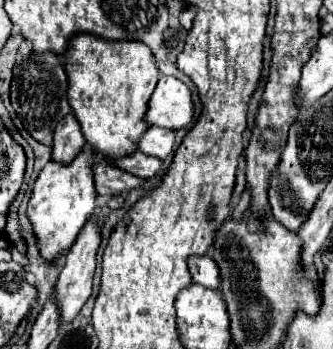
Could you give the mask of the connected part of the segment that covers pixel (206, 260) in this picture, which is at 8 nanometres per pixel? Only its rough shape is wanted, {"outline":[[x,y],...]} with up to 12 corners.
{"outline":[[208,255],[190,257],[194,283],[220,287],[220,269]]}

